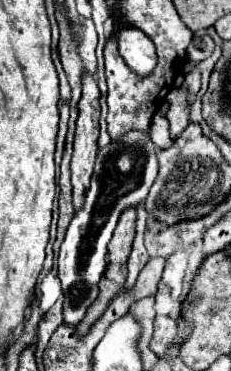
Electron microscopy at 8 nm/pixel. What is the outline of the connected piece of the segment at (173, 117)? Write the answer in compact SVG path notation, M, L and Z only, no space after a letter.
M179 87L179 89L171 89L169 97L165 99L169 103L169 111L167 111L167 119L171 123L171 137L177 137L189 123L189 97L187 97L187 89Z

